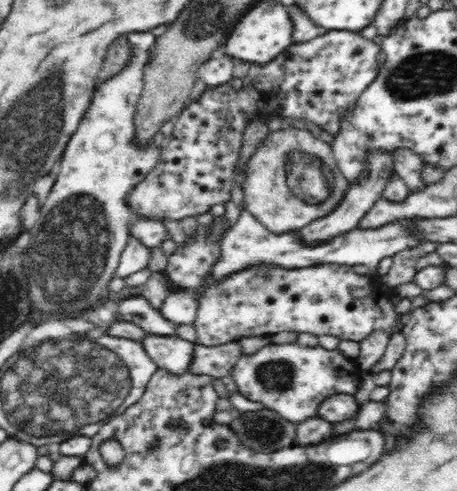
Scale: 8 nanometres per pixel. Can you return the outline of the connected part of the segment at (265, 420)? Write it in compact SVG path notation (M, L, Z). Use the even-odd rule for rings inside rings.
M270 409L259 410L253 415L242 414L229 426L239 436L243 446L259 452L276 452L292 446L296 438L296 424L288 422Z

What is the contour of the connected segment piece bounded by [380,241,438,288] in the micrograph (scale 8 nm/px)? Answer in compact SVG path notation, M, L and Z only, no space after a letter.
M420 242L416 248L402 250L392 256L392 265L387 274L380 276L380 281L389 287L396 288L400 284L408 284L416 274L416 261L426 254L436 252L437 242Z

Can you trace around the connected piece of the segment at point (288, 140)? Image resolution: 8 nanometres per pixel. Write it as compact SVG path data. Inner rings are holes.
M286 127L269 132L255 148L244 168L244 205L274 234L297 232L310 222L336 210L349 183L338 168L332 147L308 130Z

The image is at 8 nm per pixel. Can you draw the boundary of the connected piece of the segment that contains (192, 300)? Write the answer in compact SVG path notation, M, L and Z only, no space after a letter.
M173 290L160 304L160 313L175 325L193 325L198 306L198 293L188 290Z

